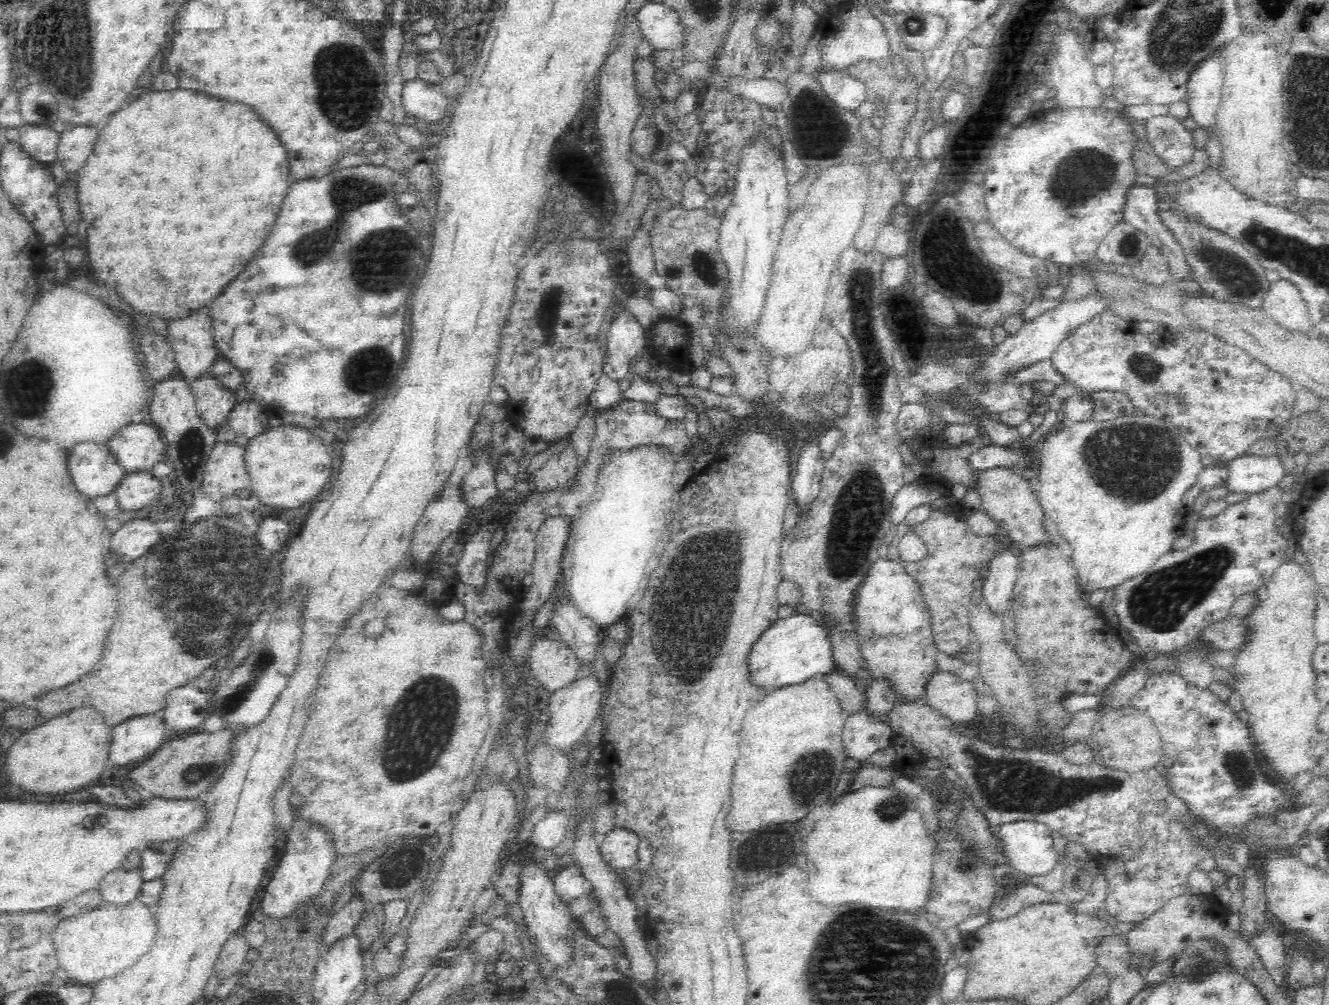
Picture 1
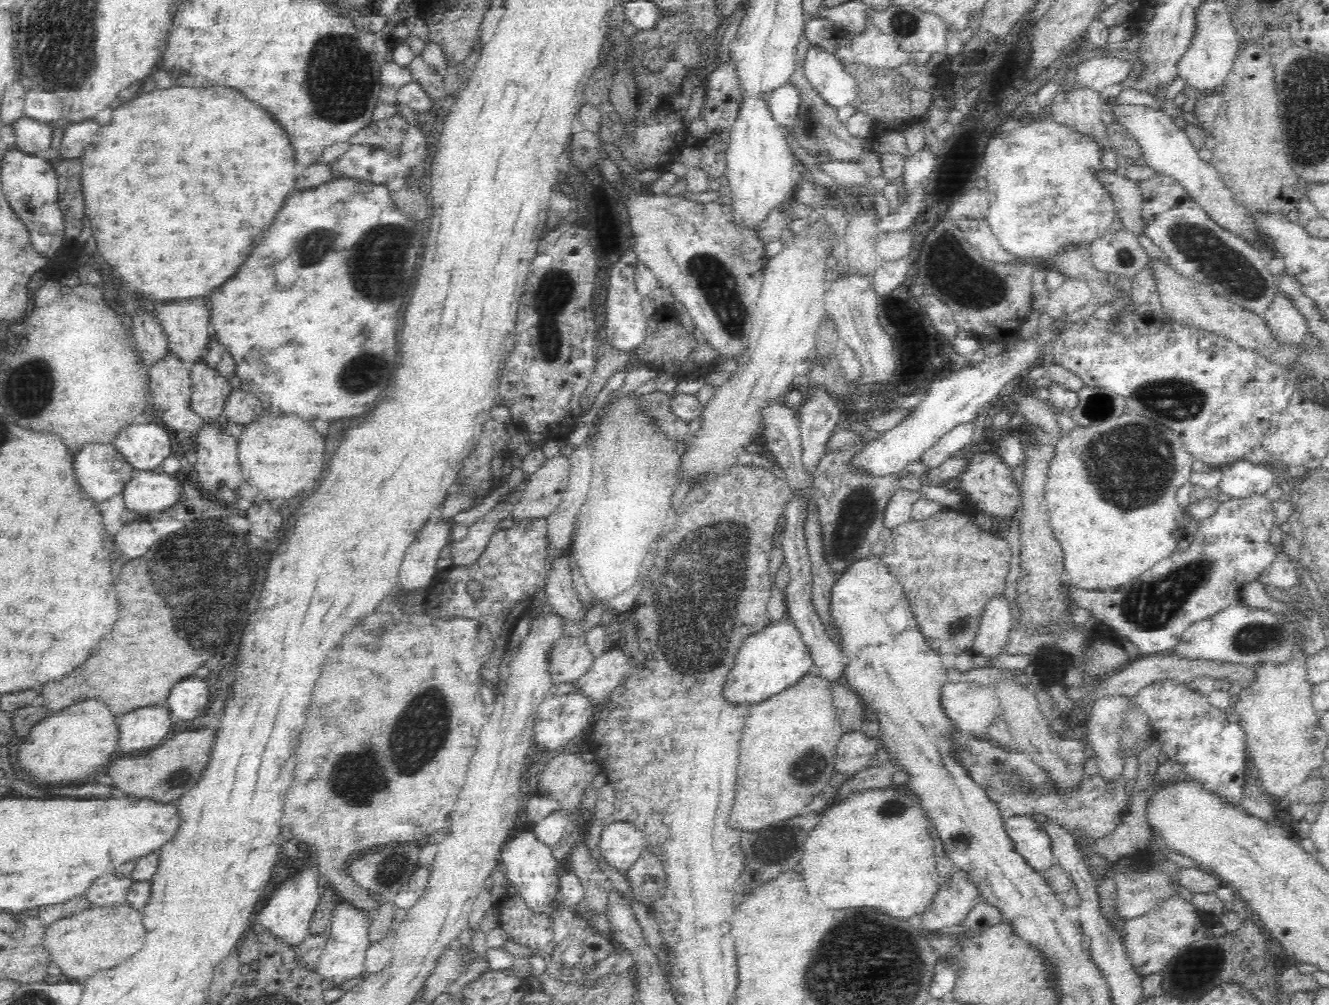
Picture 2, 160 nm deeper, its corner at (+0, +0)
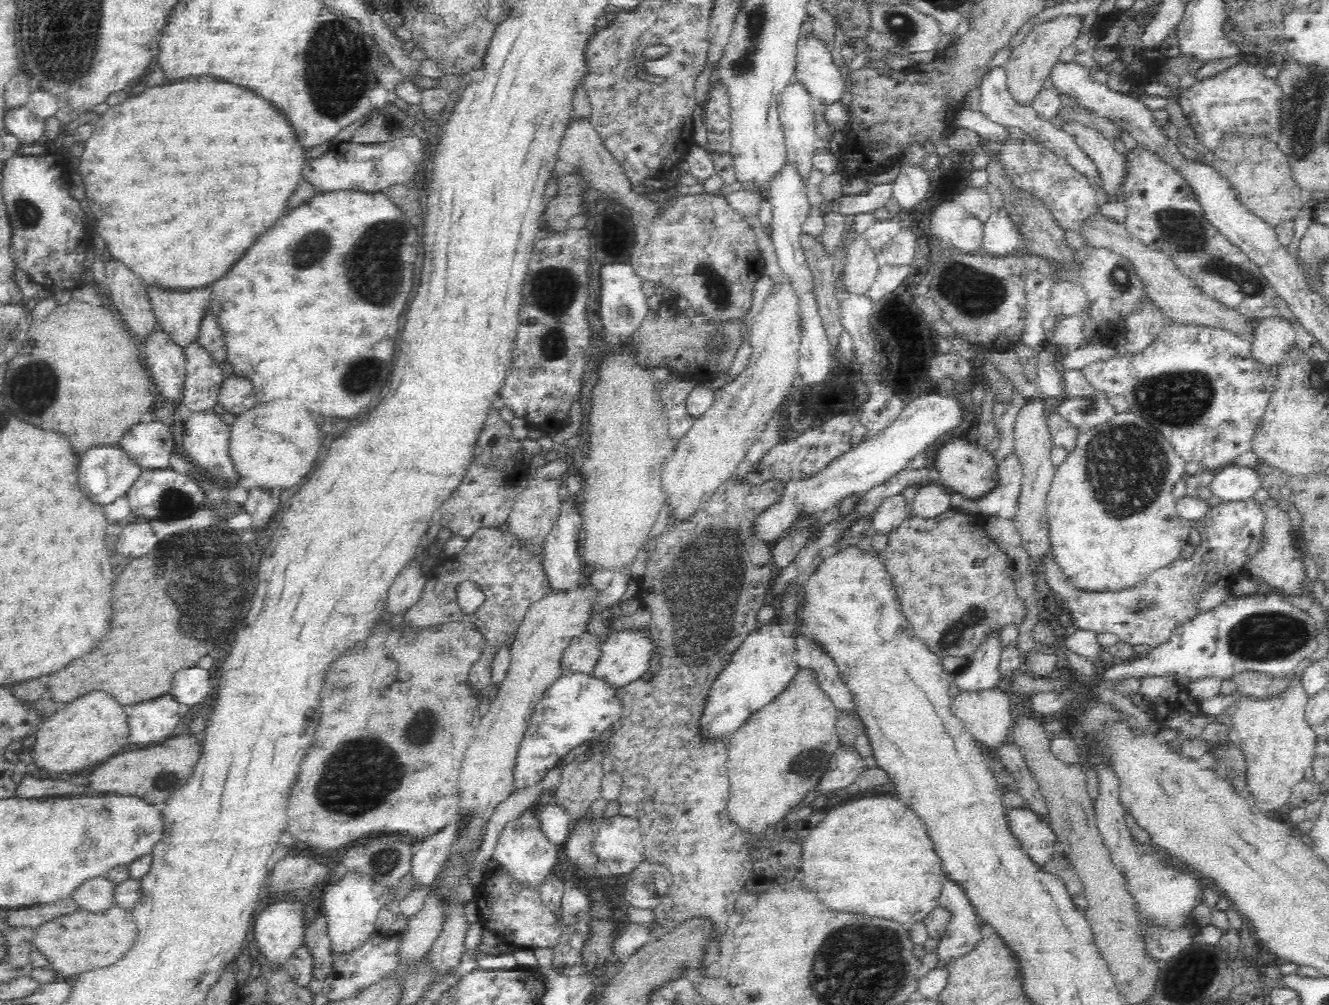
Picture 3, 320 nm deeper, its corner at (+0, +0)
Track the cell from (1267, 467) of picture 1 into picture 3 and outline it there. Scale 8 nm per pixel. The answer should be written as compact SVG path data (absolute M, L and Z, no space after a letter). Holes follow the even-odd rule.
M1233 464L1226 466L1222 470L1217 470L1214 480L1210 482L1209 489L1212 494L1216 495L1223 501L1239 501L1246 500L1254 496L1254 492L1258 492L1258 488L1264 487L1265 480L1261 478L1255 468L1244 468L1244 466L1235 466Z

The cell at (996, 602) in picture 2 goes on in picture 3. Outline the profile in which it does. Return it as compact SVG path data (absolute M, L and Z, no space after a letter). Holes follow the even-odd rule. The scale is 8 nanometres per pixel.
M1000 628L990 629L972 654L969 665L956 673L953 683L962 692L978 692L1000 686L1002 679L999 665L1002 653Z

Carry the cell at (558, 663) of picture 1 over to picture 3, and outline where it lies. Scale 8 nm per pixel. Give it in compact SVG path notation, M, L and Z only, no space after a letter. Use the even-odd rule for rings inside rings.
M583 632L575 636L562 652L562 674L590 674L600 660L601 643L596 636Z

